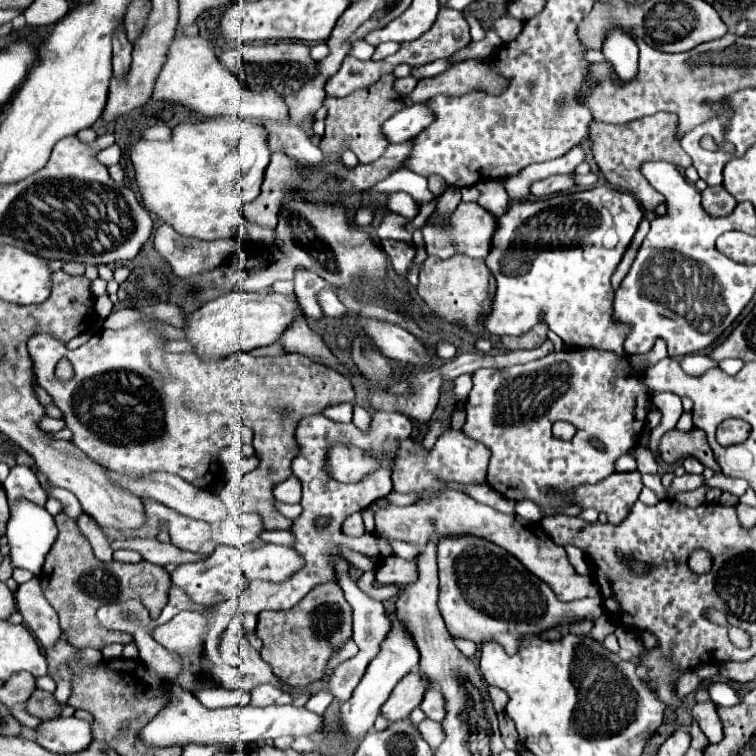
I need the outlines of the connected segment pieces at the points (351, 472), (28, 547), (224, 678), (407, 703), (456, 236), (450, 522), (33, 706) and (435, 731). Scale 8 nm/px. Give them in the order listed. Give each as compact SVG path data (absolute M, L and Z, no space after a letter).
M334 445L328 455L328 473L340 483L354 483L366 477L378 467L378 461L372 455L362 455L358 447L352 445Z
M14 501L14 505L10 505L10 521L8 521L8 533L6 533L8 543L12 547L10 549L12 565L20 569L28 569L34 575L38 575L42 571L42 561L46 553L56 541L56 533L58 529L56 529L54 517L44 507L34 505L32 501Z
M254 649L242 657L240 667L224 665L218 677L226 689L244 689L244 691L250 691L260 683L272 683L272 685L280 683L280 679L274 677L270 665L266 665L260 659L260 653Z
M418 669L410 671L394 687L390 699L382 705L382 715L390 723L406 719L412 713L412 709L416 709L422 703L422 697L428 689L430 689L430 683L426 681L426 677L422 677L422 673L418 673Z
M460 203L446 219L430 217L422 227L422 237L426 243L426 251L438 255L442 259L454 255L468 255L468 257L486 257L490 251L490 237L496 229L496 219L484 211L476 203Z
M446 489L438 495L430 495L426 499L420 499L412 505L398 507L398 505L386 505L378 507L376 511L376 533L388 537L388 539L398 539L398 541L412 541L418 547L424 547L428 541L440 541L442 537L458 537L458 535L474 535L488 539L496 543L498 547L506 549L512 553L530 573L534 573L540 581L546 581L550 589L554 589L554 595L560 601L576 601L576 599L586 599L586 597L596 597L600 595L598 583L590 575L578 575L576 569L570 565L568 555L564 547L556 545L542 533L540 523L532 523L526 519L520 519L516 515L504 515L488 505L478 503L476 499L460 493Z
M36 689L32 693L32 697L26 701L26 711L34 717L40 717L42 721L48 721L48 719L54 719L60 715L62 707L56 703L54 695L48 693L48 691L42 691L42 689Z
M426 719L426 721L422 721L422 723L418 725L418 729L420 729L422 737L428 741L428 745L430 745L432 749L436 749L436 747L444 741L444 735L442 735L442 725L440 725L440 723L434 723L434 721Z

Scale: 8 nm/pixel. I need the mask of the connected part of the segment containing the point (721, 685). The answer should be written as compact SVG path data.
M710 681L710 683L706 683L706 689L708 689L708 693L710 693L710 699L712 699L716 705L726 707L726 705L736 705L736 703L740 703L738 693L736 693L728 683L724 683L724 681Z

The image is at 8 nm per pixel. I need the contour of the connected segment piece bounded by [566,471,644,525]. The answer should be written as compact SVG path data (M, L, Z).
M638 471L632 473L612 473L610 477L602 479L598 485L580 485L578 489L570 489L568 499L572 505L580 509L596 509L598 513L606 513L608 523L620 525L632 505L636 503L642 491L642 479Z

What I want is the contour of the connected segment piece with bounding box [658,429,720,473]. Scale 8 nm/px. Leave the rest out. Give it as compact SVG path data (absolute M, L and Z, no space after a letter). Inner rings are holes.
M692 429L688 433L664 433L658 445L658 455L666 463L678 463L684 457L696 457L704 467L710 467L714 473L720 473L720 465L716 463L714 453L706 441L706 433L702 433L702 429Z

